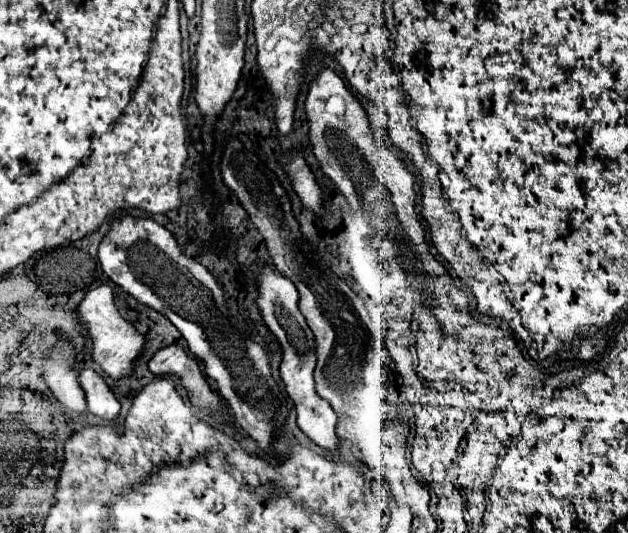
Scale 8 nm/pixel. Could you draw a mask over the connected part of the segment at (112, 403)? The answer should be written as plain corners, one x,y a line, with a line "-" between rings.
82,369
80,383
86,391
88,411
102,419
116,421
120,415
120,401
114,397
114,393
106,385
106,381
94,369

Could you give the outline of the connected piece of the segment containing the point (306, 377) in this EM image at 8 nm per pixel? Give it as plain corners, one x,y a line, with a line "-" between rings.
260,265
258,289
260,289
260,297
258,297
256,303
260,307
260,313
262,313
268,329
280,341
282,351
284,351
282,365
280,365
280,375
282,375
282,381
286,385
286,391
288,391
288,395
294,401
294,407
298,411
298,427
314,443
318,443
322,449
326,449
328,453
336,453
338,447
340,447
340,437
336,435
338,415
332,409
332,405
328,401
324,401
314,389
316,345
314,345
312,331
306,325
306,319
302,317
302,313
298,309
298,291
296,291
296,287
290,279
282,277
278,271
270,269
268,265

